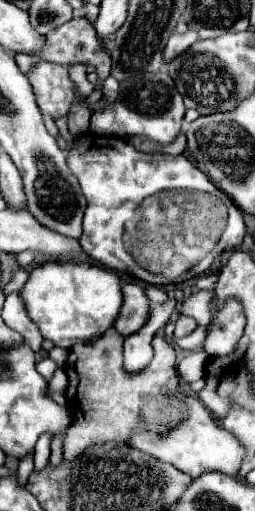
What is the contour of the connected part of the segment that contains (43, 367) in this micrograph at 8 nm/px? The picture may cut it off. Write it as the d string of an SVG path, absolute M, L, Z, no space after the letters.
M47 357L47 359L41 359L41 361L37 363L37 371L39 371L47 381L53 377L55 369L57 369L57 363L55 363L53 359L49 359L49 357Z

